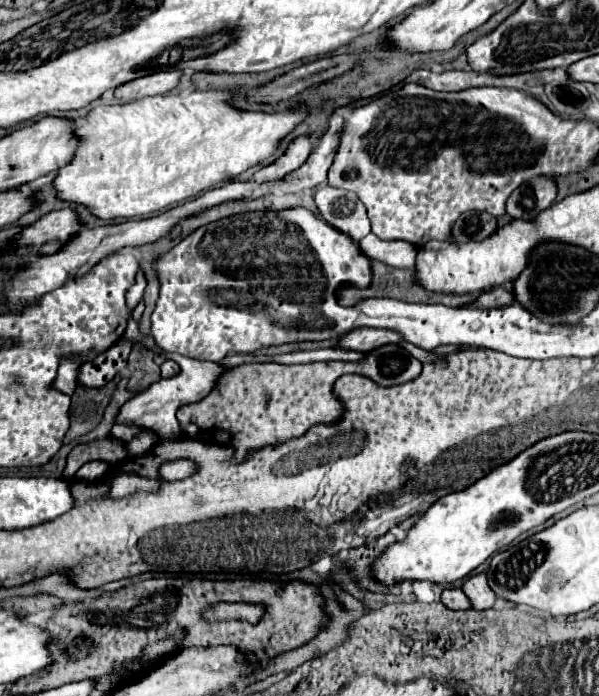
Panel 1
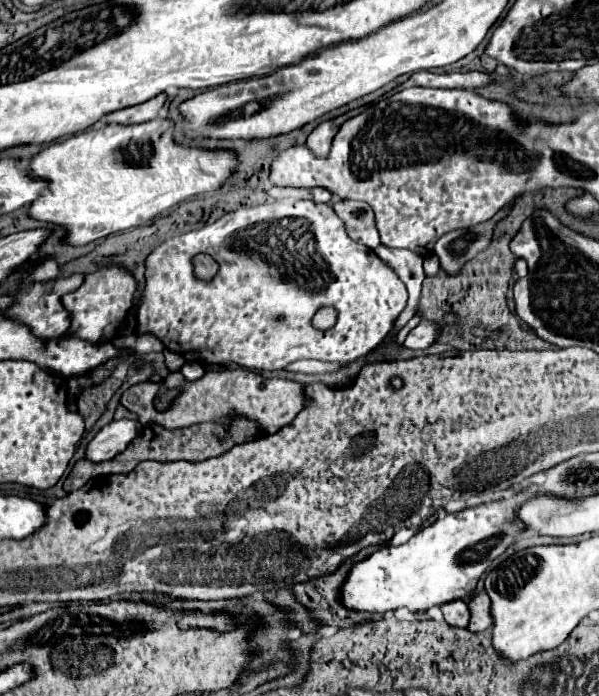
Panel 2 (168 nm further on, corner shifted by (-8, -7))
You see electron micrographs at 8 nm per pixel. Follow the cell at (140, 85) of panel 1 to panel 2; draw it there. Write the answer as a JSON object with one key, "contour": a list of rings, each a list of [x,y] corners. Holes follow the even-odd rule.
{"contour":[[[159,93],[157,97],[145,101],[145,103],[139,103],[139,105],[133,105],[133,107],[125,107],[125,109],[119,109],[119,111],[113,111],[105,117],[107,123],[115,121],[115,123],[143,123],[143,121],[151,121],[155,117],[159,117],[159,111],[161,107],[165,105],[167,101],[167,93]]]}

